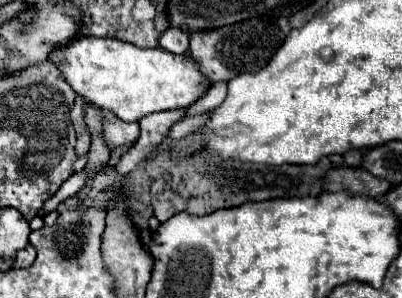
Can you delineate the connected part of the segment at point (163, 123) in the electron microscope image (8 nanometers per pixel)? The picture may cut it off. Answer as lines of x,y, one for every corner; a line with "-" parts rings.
181,108
181,110
167,110
167,112
155,112
155,114
149,114
145,118
139,120
139,126
141,126
141,134
135,142
133,148
129,148
121,160
115,164
115,170
125,176
129,174
131,170
135,170
141,160
145,160
163,140
167,140
167,134
171,130
173,124
177,124
183,116
185,116
187,108

